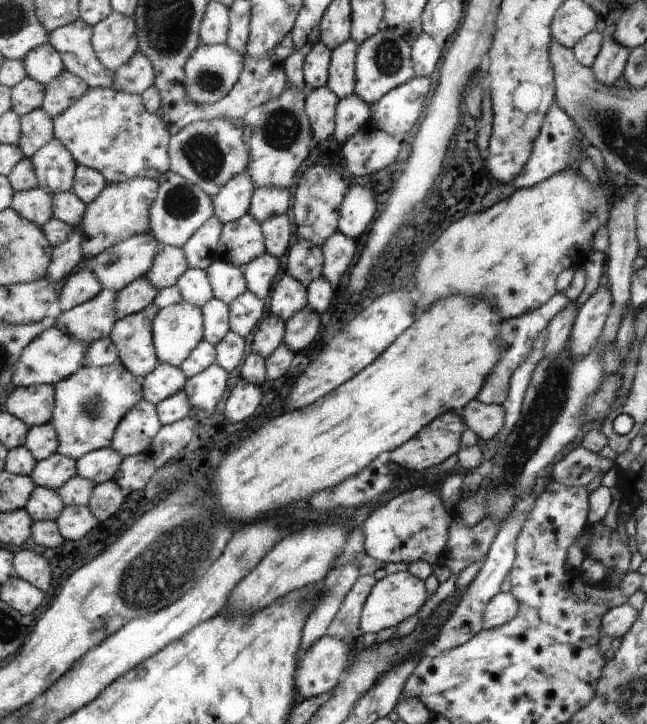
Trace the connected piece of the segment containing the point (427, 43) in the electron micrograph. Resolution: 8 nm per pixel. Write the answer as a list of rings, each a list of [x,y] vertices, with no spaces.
[[[420,33],[412,43],[412,63],[415,76],[428,78],[438,68],[442,44],[429,34]]]

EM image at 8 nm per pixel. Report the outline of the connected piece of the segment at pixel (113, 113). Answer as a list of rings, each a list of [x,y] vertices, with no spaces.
[[[92,88],[81,101],[70,108],[68,113],[55,119],[57,137],[73,152],[79,165],[85,165],[101,171],[108,183],[126,183],[127,181],[147,177],[160,179],[169,172],[169,142],[172,136],[164,124],[160,112],[149,110],[141,95],[121,92],[120,90]]]

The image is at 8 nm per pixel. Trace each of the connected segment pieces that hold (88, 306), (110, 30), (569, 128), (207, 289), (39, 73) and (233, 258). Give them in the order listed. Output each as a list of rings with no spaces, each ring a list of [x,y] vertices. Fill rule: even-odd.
[[[105,288],[94,301],[82,304],[58,317],[58,328],[80,342],[95,344],[111,337],[118,318],[118,290]]]
[[[114,12],[95,27],[94,48],[106,68],[121,70],[140,51],[137,19]]]
[[[554,103],[546,113],[546,126],[542,126],[538,138],[534,141],[532,154],[526,163],[520,176],[514,180],[516,188],[530,188],[540,184],[553,174],[564,171],[571,162],[571,159],[578,154],[578,142],[575,141],[579,136],[579,130],[568,112],[563,111],[560,106]]]
[[[189,268],[177,286],[181,292],[182,301],[200,308],[205,307],[214,298],[208,272],[201,269]]]
[[[51,43],[35,49],[24,62],[29,77],[47,86],[57,81],[67,71],[65,59]]]
[[[249,213],[239,220],[224,224],[221,243],[221,260],[238,267],[249,265],[266,251],[264,230]]]

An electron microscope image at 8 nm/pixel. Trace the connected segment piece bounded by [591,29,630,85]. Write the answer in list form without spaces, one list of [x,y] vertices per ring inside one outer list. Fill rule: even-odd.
[[[612,30],[604,33],[601,50],[591,69],[603,85],[614,85],[623,74],[630,50],[612,36]]]

